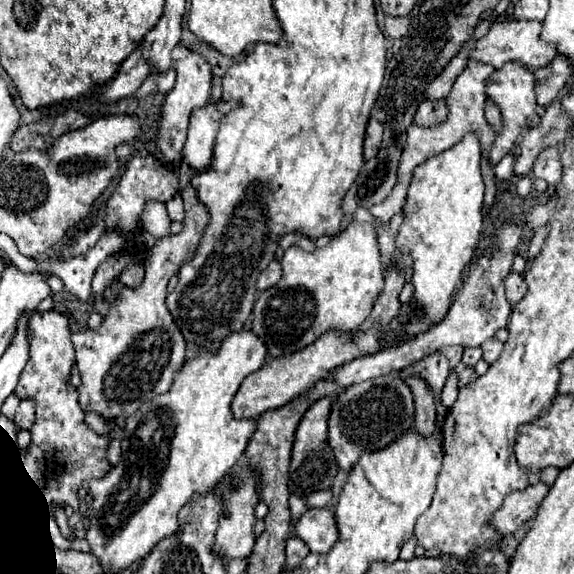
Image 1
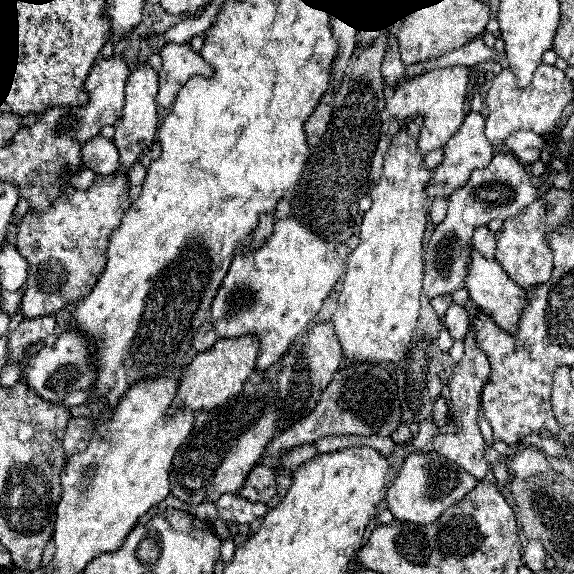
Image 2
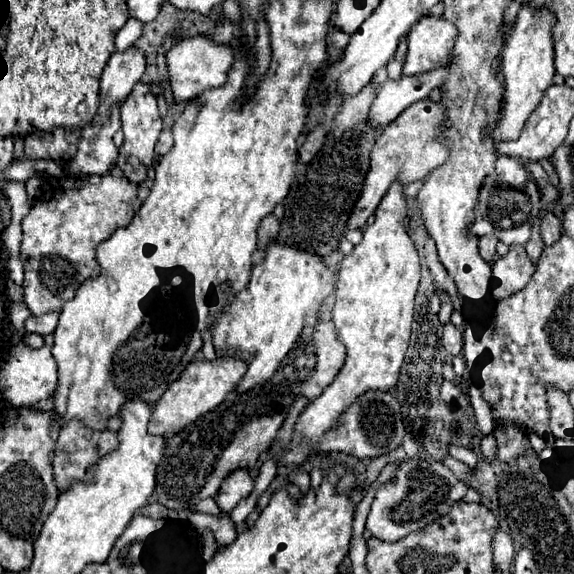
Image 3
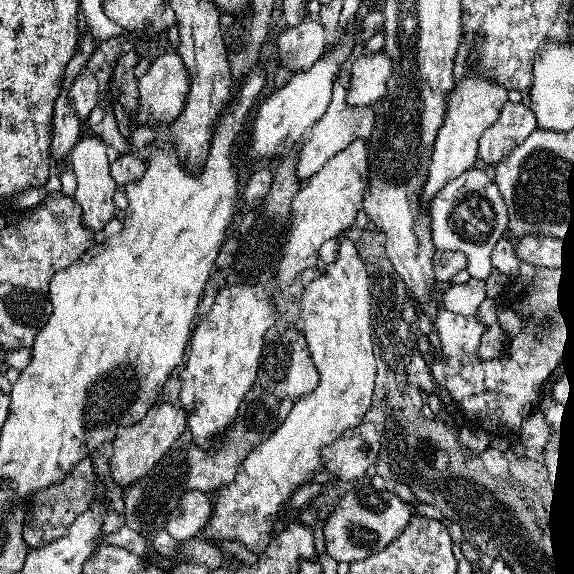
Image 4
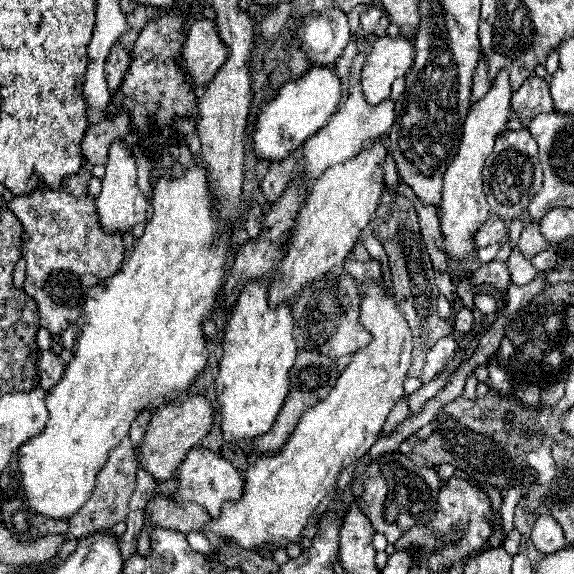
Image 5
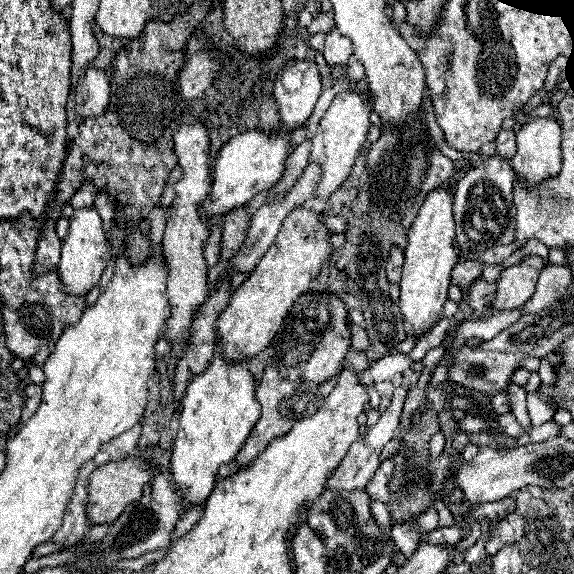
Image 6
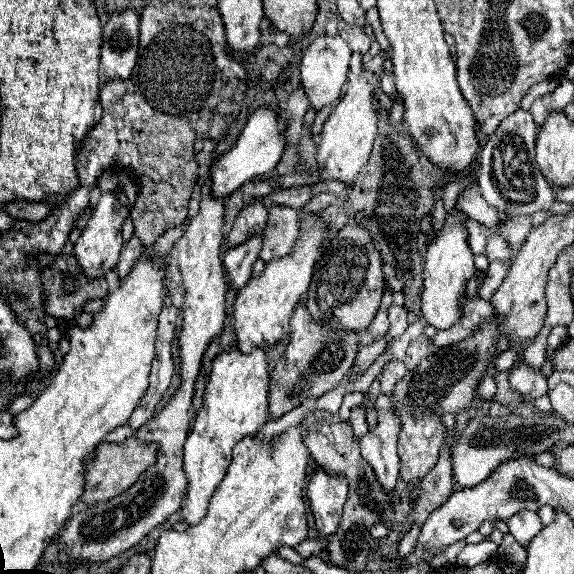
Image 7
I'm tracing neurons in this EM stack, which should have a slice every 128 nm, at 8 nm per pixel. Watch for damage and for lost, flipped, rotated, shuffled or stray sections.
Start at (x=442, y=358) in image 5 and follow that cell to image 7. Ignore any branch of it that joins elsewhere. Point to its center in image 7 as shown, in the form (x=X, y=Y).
(x=379, y=448)

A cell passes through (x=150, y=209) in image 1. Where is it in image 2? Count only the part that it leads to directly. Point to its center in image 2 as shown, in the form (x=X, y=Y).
(x=99, y=154)

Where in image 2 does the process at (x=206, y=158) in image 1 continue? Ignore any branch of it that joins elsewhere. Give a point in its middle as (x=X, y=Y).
(x=180, y=61)

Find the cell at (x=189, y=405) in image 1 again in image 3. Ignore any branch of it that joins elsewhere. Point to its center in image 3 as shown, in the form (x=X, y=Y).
(x=88, y=520)

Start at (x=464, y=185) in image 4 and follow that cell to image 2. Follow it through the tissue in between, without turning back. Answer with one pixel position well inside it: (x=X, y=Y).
(x=504, y=189)

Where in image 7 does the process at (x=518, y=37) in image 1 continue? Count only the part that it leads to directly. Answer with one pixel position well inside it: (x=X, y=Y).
(x=343, y=151)

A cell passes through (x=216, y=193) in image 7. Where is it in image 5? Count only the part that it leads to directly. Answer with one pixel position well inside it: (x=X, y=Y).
(x=303, y=106)

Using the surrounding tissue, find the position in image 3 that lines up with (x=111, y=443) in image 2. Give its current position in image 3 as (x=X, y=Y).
(x=104, y=444)

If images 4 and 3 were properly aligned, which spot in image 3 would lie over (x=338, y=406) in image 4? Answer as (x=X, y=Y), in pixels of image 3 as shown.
(x=371, y=383)

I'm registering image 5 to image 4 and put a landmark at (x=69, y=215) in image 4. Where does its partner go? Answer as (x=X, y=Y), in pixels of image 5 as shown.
(x=103, y=196)

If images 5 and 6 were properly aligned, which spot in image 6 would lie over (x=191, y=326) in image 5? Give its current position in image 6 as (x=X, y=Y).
(x=157, y=360)

